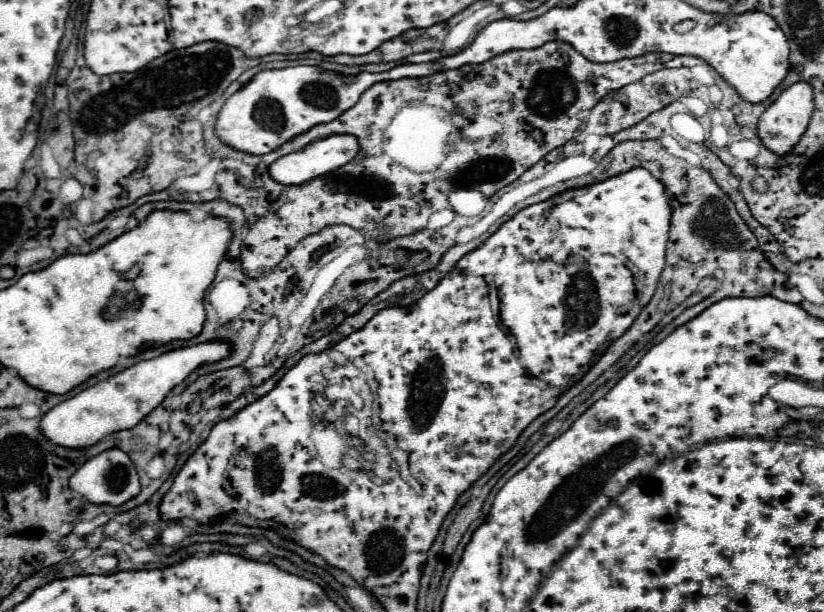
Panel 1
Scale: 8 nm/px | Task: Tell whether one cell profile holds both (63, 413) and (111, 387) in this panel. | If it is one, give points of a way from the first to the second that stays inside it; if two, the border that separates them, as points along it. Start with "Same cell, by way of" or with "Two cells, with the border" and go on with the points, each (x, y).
Same cell, by way of (87, 401)

